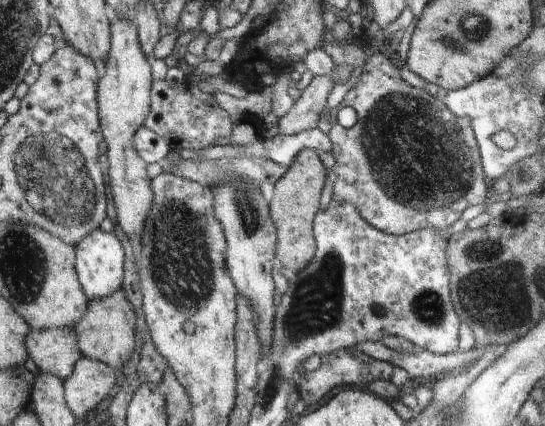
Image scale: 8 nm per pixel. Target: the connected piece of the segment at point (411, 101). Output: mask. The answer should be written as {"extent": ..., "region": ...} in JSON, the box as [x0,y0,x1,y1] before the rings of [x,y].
{"extent":[328,52,490,235],"region":[[[381,52],[375,55],[368,55],[365,58],[365,63],[362,65],[363,72],[358,77],[355,87],[350,89],[344,96],[336,110],[343,107],[353,107],[357,112],[357,122],[351,128],[344,128],[336,123],[335,120],[331,123],[331,130],[328,133],[332,145],[332,154],[335,158],[335,181],[333,181],[332,201],[347,201],[353,203],[359,211],[359,215],[365,219],[371,227],[377,227],[379,231],[385,231],[386,234],[403,235],[417,231],[423,227],[433,227],[437,231],[445,231],[454,221],[461,218],[461,214],[470,205],[484,204],[490,188],[485,183],[485,175],[483,173],[482,161],[480,157],[479,147],[476,137],[471,127],[471,119],[469,117],[459,118],[453,113],[447,113],[448,109],[443,102],[439,101],[435,95],[431,95],[426,91],[411,87],[403,78],[402,70],[397,68],[390,59]]]}

